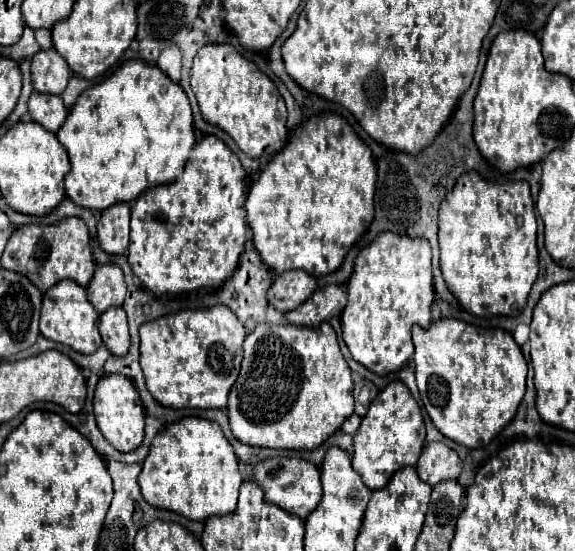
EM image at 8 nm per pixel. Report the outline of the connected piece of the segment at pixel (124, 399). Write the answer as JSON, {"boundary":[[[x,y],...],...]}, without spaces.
{"boundary":[[[109,374],[101,378],[95,388],[93,408],[95,408],[97,426],[111,446],[115,446],[119,452],[133,452],[141,446],[143,436],[145,436],[143,432],[145,430],[145,410],[143,410],[143,404],[131,380],[127,380],[121,374]]]}

